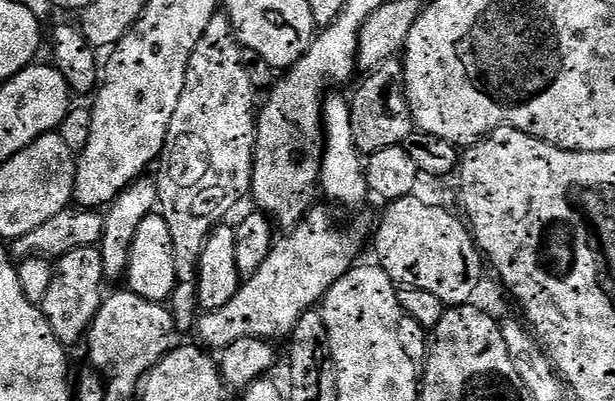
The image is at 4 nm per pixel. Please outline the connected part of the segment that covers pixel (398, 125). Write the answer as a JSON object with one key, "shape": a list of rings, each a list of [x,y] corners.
{"shape":[[[401,59],[373,69],[362,84],[362,89],[352,96],[352,130],[362,154],[388,150],[405,145],[406,139],[416,131],[410,103],[406,97],[406,77]]]}

